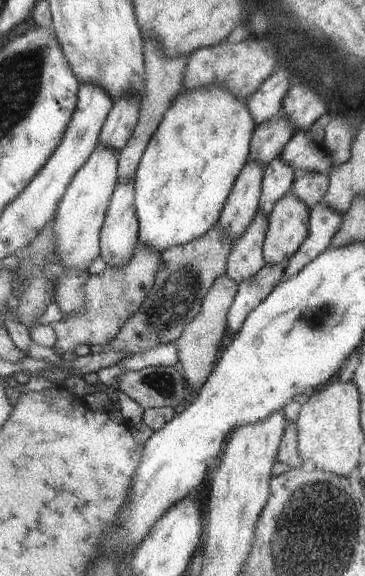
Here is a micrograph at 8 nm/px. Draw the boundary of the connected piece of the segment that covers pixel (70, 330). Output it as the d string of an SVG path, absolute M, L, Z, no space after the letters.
M140 242L136 255L126 267L107 266L101 274L91 275L86 284L86 310L73 317L50 323L58 336L55 351L64 359L79 344L86 344L88 347L95 344L101 346L117 338L126 322L146 302L150 290L156 284L161 262L161 253Z

